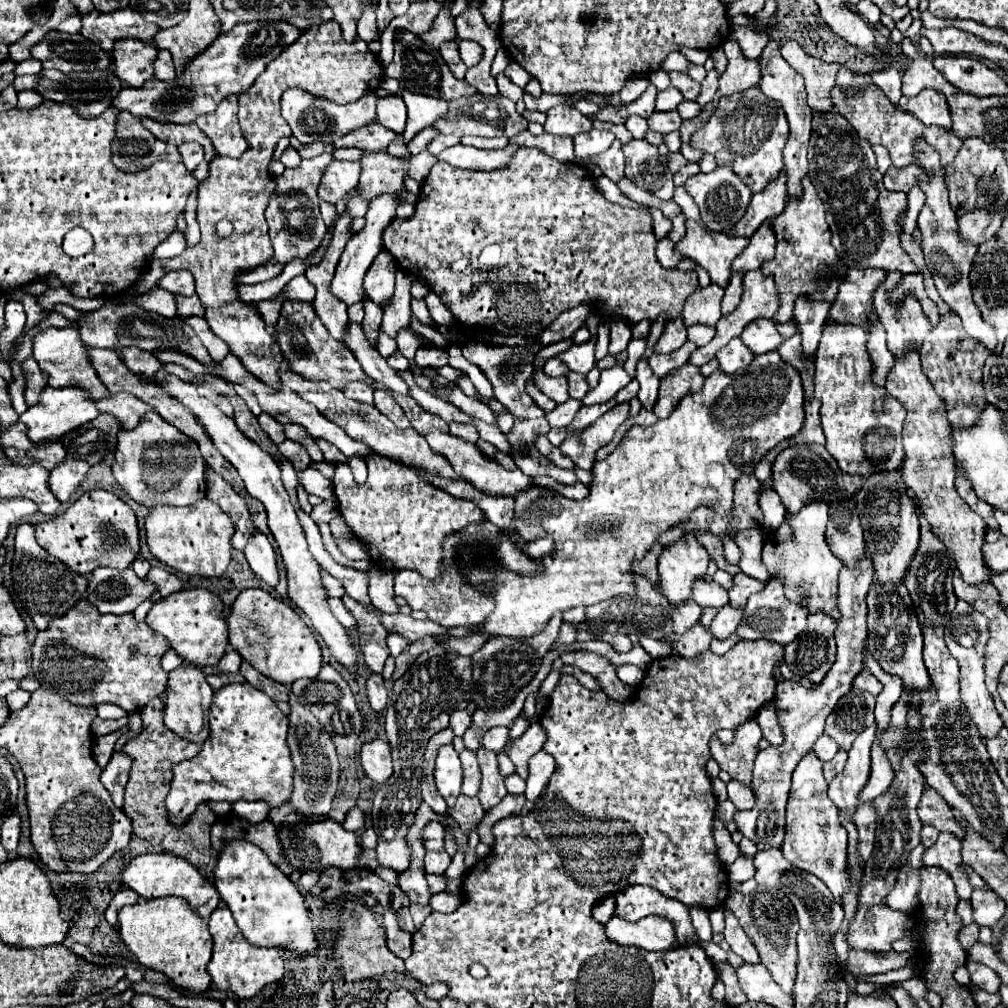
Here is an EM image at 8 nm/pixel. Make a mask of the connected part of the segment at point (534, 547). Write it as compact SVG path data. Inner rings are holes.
M545 537L545 539L535 539L535 541L523 543L523 545L525 545L527 553L529 553L531 557L535 557L535 559L539 559L539 557L551 553L551 547L553 547L553 543L551 543L549 537Z

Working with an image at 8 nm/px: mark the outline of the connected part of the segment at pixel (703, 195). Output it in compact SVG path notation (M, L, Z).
M717 167L711 173L699 173L693 179L685 181L685 189L695 199L701 211L701 221L713 231L731 229L739 221L739 217L743 217L751 201L751 189L729 167Z

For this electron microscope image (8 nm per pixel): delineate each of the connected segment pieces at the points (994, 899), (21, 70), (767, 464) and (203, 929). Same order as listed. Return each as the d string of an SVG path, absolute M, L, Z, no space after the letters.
M975 889L971 895L971 903L973 903L973 917L977 925L995 925L1003 913L1005 913L1005 901L1001 897L997 897L991 889Z
M27 59L27 61L21 61L15 65L13 69L13 75L35 75L41 71L41 65L37 59Z
M767 453L761 461L759 461L759 465L755 465L755 477L763 483L763 481L767 481L769 477L771 477L771 459L775 459L775 455L777 453Z
M181 897L141 899L135 905L123 907L119 911L119 935L141 965L167 975L173 985L189 993L203 993L209 989L211 975L207 973L207 963L211 959L213 939L205 919Z

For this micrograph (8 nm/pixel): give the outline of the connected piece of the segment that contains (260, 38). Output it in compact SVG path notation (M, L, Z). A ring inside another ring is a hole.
M257 19L251 23L235 25L231 31L219 35L207 51L193 57L183 73L181 79L175 81L159 81L149 79L139 89L123 85L115 101L111 105L119 111L131 111L137 117L149 117L163 123L191 123L199 115L213 113L223 97L233 93L243 93L249 89L263 73L269 61L273 61L287 45L291 45L303 29L287 23L287 21L273 21L273 19ZM171 83L185 85L185 87L171 87Z

